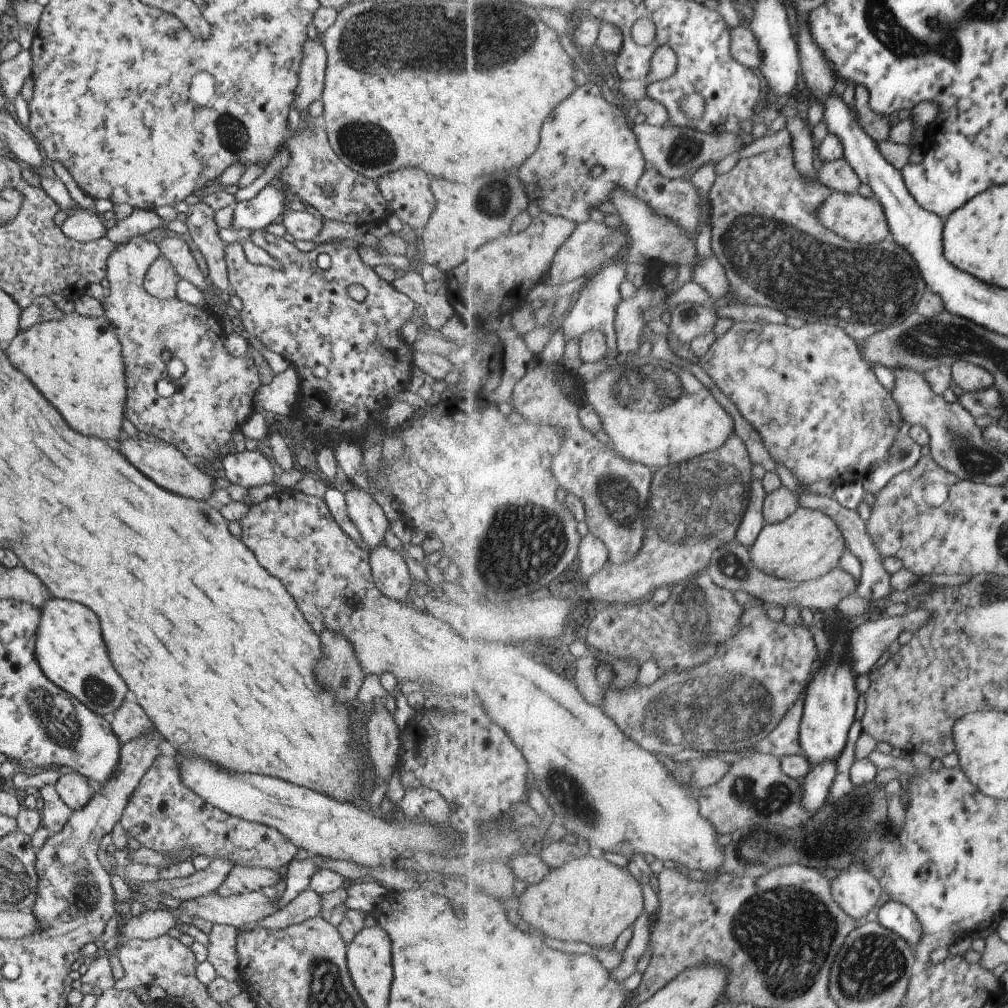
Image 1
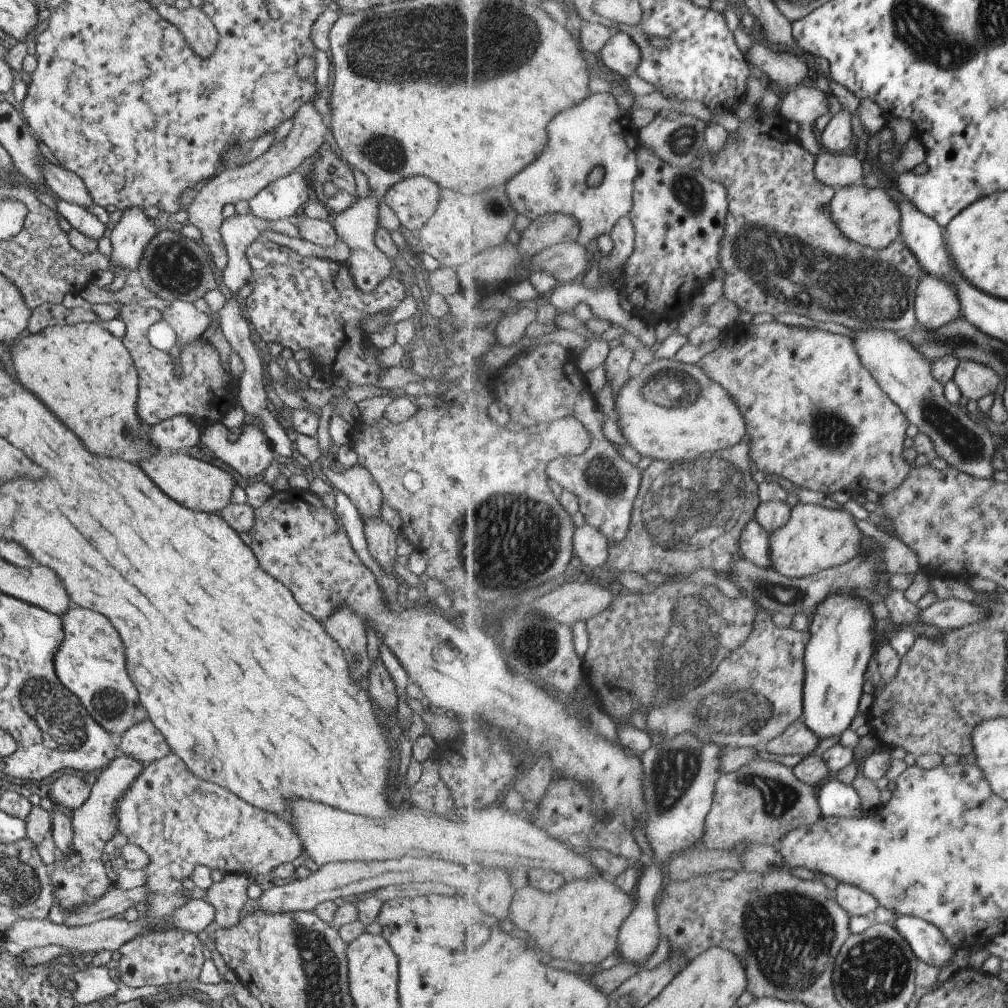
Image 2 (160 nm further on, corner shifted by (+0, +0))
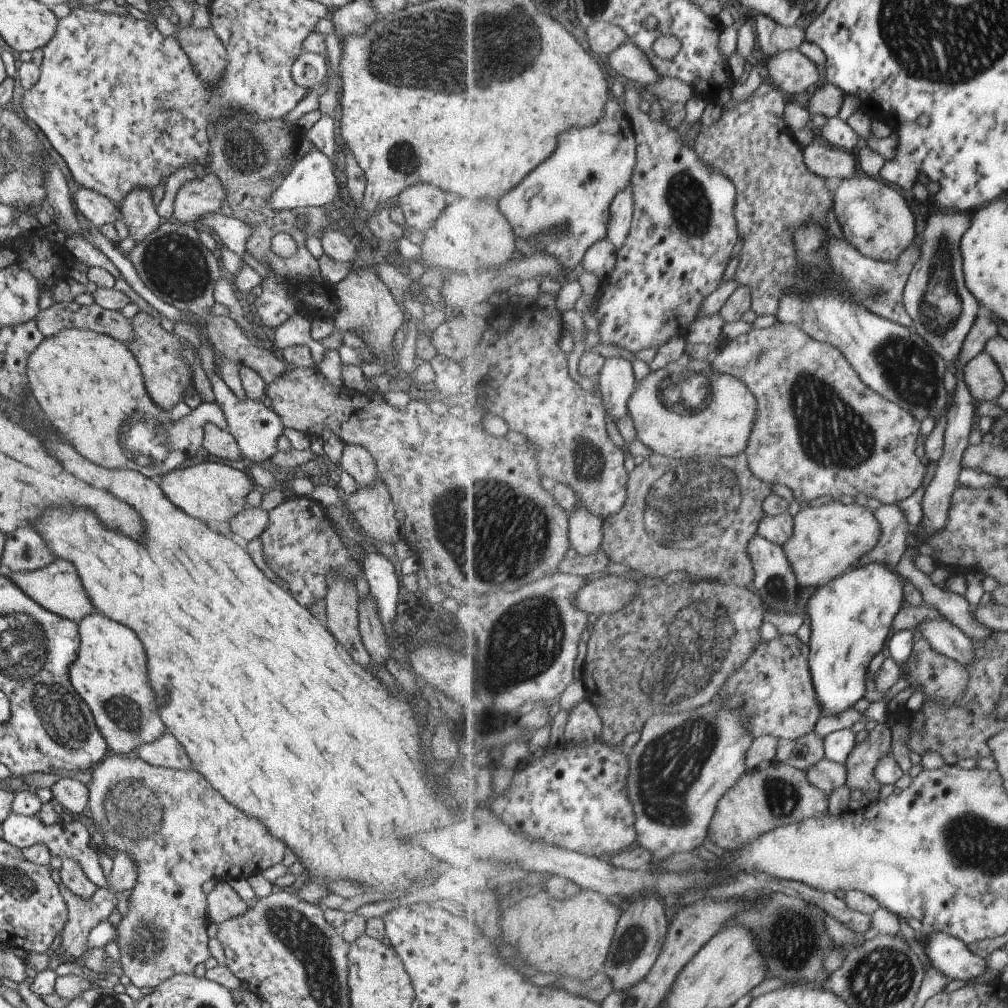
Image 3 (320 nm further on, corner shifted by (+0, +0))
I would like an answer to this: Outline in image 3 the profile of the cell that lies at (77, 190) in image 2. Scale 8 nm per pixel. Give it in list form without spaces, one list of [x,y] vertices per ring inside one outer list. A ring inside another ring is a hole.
[[[79,187],[72,200],[75,210],[89,220],[95,227],[100,227],[107,222],[115,222],[122,218],[120,209],[108,198],[95,191]]]

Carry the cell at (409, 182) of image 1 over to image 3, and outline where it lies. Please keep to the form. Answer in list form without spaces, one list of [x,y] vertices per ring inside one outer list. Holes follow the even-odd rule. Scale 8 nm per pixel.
[[[419,183],[398,194],[404,227],[424,233],[433,226],[447,206],[447,193],[427,183]]]

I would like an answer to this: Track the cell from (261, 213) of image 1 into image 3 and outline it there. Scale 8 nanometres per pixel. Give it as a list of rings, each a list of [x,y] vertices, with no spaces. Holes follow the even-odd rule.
[[[312,147],[299,160],[295,161],[289,172],[282,178],[278,187],[269,194],[268,203],[276,211],[290,208],[307,208],[307,206],[328,206],[330,208],[341,204],[339,184],[332,173],[332,164],[318,149]]]

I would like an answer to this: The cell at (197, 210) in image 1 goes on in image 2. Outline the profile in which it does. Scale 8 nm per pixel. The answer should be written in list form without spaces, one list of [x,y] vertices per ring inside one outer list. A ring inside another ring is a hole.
[[[307,101],[295,111],[291,130],[287,136],[279,142],[274,142],[267,151],[260,157],[245,163],[239,167],[224,169],[219,174],[215,174],[211,180],[205,181],[200,190],[196,192],[192,202],[186,208],[188,214],[185,223],[193,224],[201,232],[201,242],[213,260],[218,270],[223,270],[226,265],[226,250],[223,246],[220,233],[221,208],[226,204],[236,205],[243,202],[247,204],[255,193],[262,191],[270,182],[277,180],[279,177],[288,175],[299,164],[307,160],[309,156],[315,154],[315,151],[324,143],[327,136],[328,128],[322,122],[321,115],[313,108],[313,105]]]

